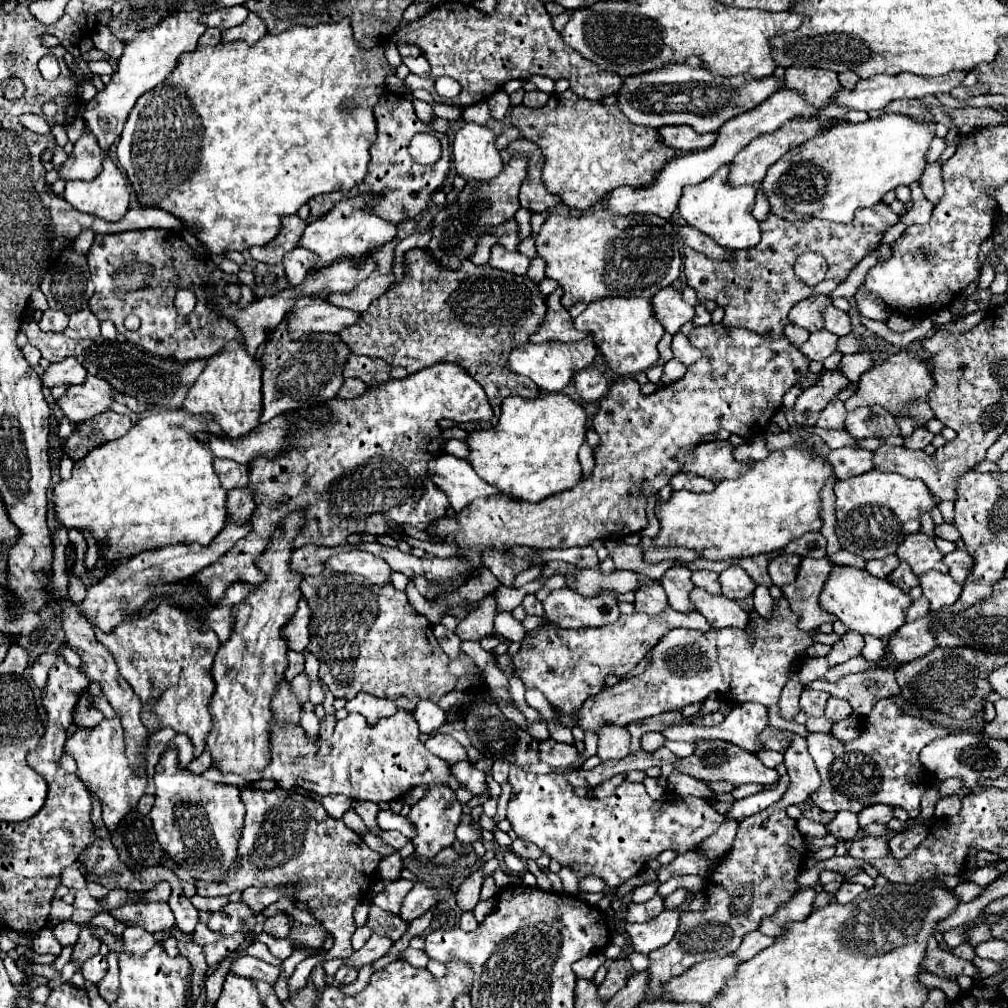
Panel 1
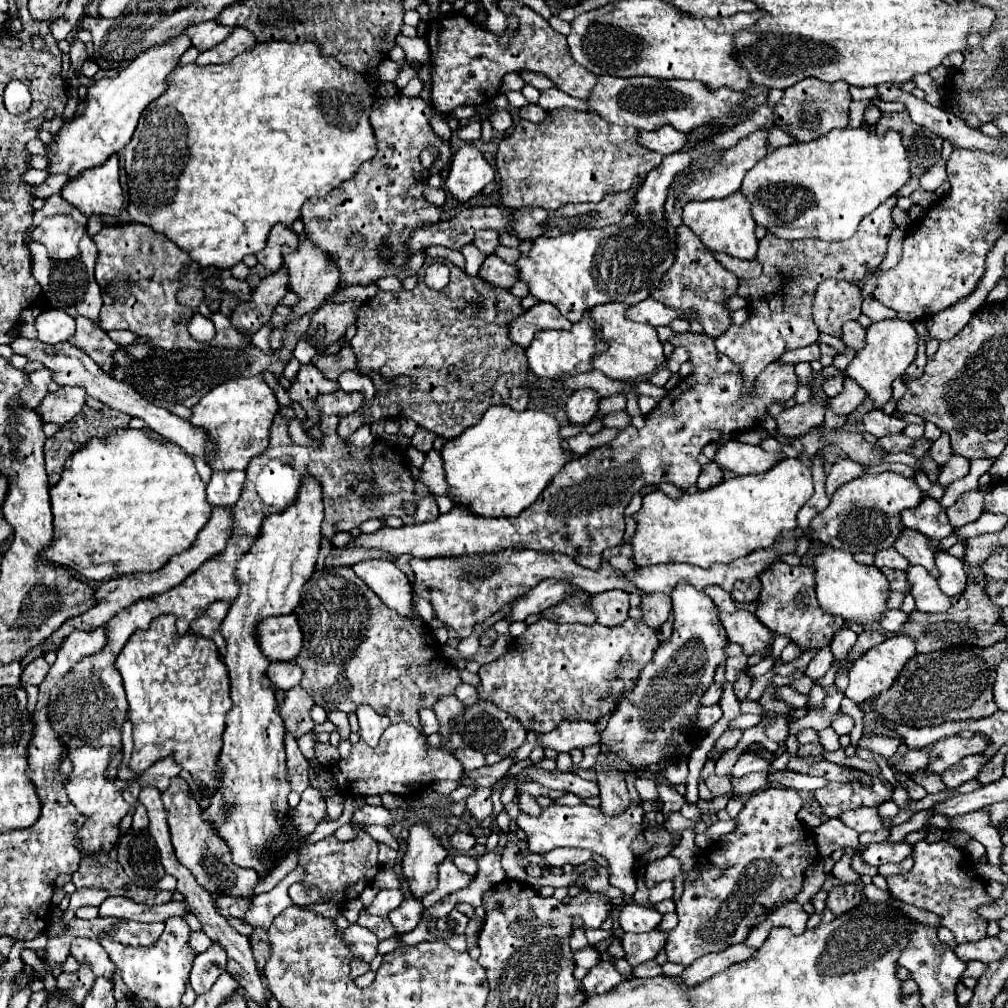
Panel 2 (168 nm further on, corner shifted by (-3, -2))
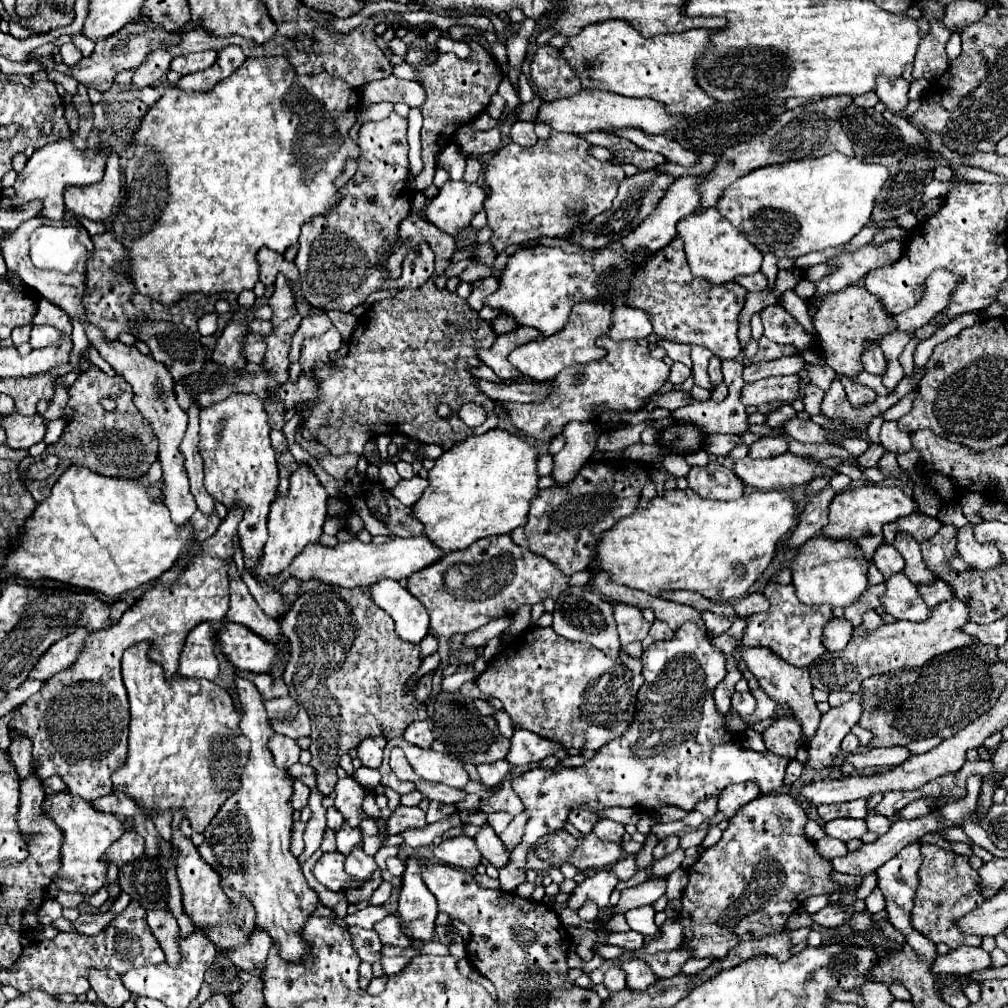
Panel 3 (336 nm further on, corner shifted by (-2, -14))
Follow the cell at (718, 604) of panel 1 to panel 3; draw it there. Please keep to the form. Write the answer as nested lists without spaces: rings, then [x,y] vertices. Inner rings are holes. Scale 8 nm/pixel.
[[[741,648],[741,654],[749,666],[749,670],[755,674],[755,678],[761,682],[761,688],[767,692],[767,696],[771,700],[775,700],[777,710],[773,714],[773,718],[783,718],[785,710],[789,710],[789,714],[801,724],[801,734],[809,740],[815,736],[819,720],[821,720],[821,712],[817,710],[817,704],[813,700],[813,686],[809,680],[809,670],[807,668],[797,668],[787,664],[785,660],[781,660],[779,656],[771,654],[767,648]]]

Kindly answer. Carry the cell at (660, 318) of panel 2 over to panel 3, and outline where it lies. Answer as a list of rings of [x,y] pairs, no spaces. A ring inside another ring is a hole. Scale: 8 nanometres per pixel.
[[[623,306],[615,308],[613,312],[613,324],[609,330],[609,336],[613,340],[637,340],[637,338],[647,338],[653,332],[651,320],[647,318],[645,312]]]

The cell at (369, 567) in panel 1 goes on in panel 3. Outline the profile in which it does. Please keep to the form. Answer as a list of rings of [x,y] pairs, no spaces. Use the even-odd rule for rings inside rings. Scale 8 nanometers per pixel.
[[[381,580],[371,586],[373,600],[395,620],[395,634],[403,642],[419,644],[429,630],[429,616],[423,604],[395,580]]]

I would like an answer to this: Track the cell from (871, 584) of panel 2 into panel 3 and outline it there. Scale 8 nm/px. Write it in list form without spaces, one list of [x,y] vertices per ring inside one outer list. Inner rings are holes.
[[[813,536],[807,540],[791,560],[793,586],[801,602],[811,606],[849,606],[867,590],[869,560],[863,560],[863,552],[851,544],[851,540],[827,540],[827,536]]]

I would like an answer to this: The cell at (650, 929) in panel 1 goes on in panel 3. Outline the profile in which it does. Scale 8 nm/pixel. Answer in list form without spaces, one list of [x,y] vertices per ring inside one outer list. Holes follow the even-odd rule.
[[[631,960],[623,964],[623,970],[627,972],[627,988],[629,990],[645,990],[653,982],[657,982],[657,976],[651,974],[651,968],[645,960]]]

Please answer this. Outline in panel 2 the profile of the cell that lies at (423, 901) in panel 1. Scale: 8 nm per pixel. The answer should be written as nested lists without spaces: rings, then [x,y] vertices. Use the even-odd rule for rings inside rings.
[[[408,896],[408,900],[404,900],[396,910],[392,910],[388,914],[388,918],[394,924],[396,932],[404,934],[404,932],[410,932],[410,930],[414,930],[418,926],[418,922],[422,918],[422,912],[424,912],[422,902]]]

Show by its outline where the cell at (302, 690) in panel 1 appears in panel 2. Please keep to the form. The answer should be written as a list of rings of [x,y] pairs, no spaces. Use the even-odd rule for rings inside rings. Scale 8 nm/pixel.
[[[294,686],[286,692],[286,700],[278,706],[278,714],[284,718],[286,730],[296,734],[298,738],[302,734],[312,732],[314,728],[314,720],[310,718],[310,708],[314,706],[312,696],[308,696],[308,692],[304,692],[302,686]]]

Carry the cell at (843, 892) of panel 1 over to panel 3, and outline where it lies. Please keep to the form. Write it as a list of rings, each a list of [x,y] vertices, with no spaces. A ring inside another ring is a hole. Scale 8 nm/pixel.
[[[825,906],[823,910],[815,912],[811,918],[819,926],[839,928],[839,926],[843,926],[847,922],[847,912],[843,908],[837,908],[837,906]]]

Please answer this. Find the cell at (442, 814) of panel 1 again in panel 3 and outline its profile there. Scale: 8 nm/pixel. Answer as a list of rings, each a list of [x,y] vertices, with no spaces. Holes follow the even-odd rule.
[[[415,858],[407,860],[397,914],[401,918],[403,932],[407,932],[411,940],[429,942],[435,936],[435,918],[439,914],[437,900],[425,886],[421,866]]]

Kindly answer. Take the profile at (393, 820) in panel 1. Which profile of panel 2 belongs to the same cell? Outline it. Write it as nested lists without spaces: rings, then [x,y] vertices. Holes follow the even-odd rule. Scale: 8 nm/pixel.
[[[362,806],[354,812],[352,824],[382,824],[382,826],[396,826],[396,818],[384,806]]]

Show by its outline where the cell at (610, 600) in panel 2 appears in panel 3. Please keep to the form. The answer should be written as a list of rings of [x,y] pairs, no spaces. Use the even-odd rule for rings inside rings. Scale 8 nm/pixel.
[[[627,604],[615,606],[615,620],[617,620],[617,630],[619,630],[619,638],[621,638],[623,646],[629,642],[635,642],[635,640],[643,640],[651,626],[643,618],[639,608],[627,606]]]

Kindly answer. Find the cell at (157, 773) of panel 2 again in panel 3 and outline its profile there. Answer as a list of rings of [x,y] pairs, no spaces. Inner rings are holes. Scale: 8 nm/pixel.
[[[109,794],[109,796],[101,796],[97,800],[93,800],[91,804],[95,804],[95,810],[99,812],[109,812],[109,814],[115,814],[115,816],[137,816],[137,814],[143,814],[143,810],[139,806],[135,806],[135,802],[125,796],[125,794]]]

